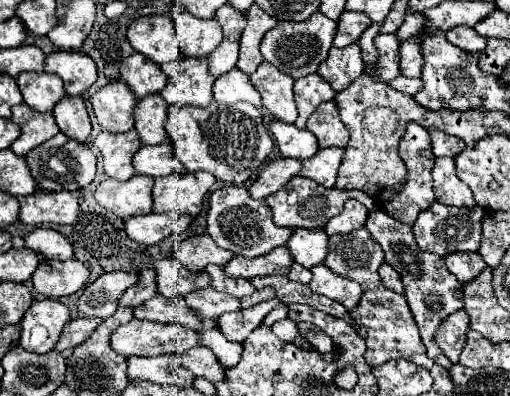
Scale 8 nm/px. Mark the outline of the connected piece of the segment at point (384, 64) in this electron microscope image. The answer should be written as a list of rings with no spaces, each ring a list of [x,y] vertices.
[[[380,34],[374,42],[378,48],[378,64],[374,70],[366,68],[364,72],[382,82],[390,82],[400,74],[400,40],[396,34]]]

